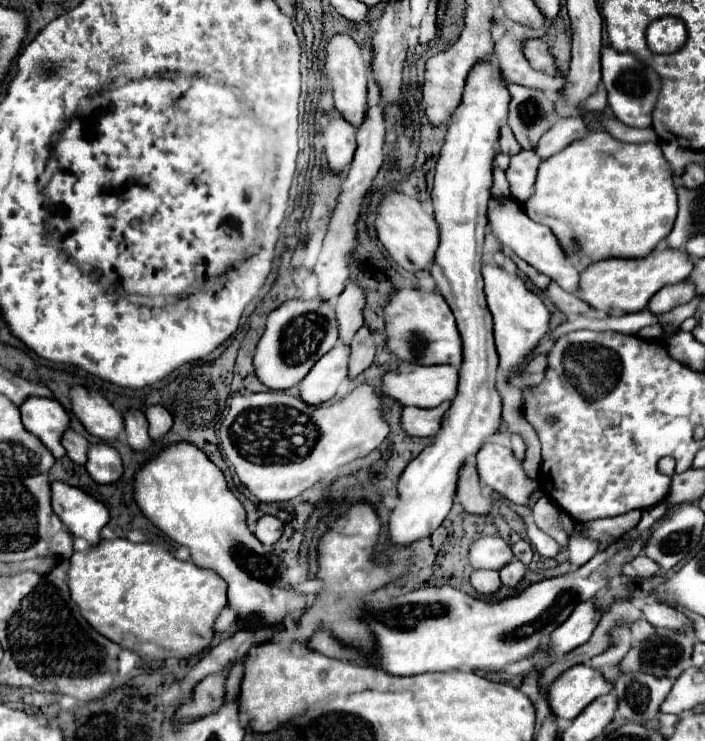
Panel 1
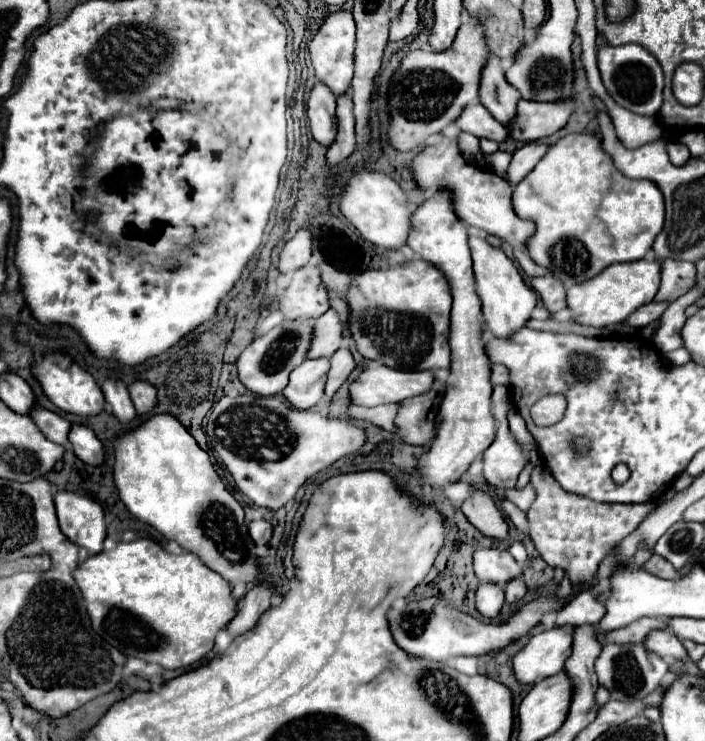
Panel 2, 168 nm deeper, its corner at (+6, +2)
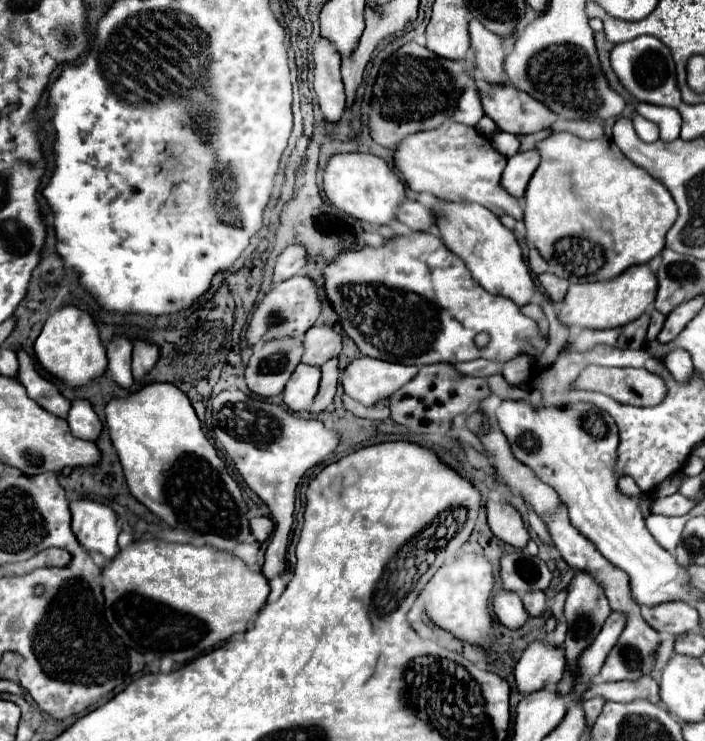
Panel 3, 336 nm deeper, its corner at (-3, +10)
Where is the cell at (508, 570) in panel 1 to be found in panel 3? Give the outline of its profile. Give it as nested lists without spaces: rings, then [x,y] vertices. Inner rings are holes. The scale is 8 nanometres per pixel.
[[[526,593],[522,597],[526,611],[530,613],[530,617],[542,617],[546,611],[546,595],[544,593]]]

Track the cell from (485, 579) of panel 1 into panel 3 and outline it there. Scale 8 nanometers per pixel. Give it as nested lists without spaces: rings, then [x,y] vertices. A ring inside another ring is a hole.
[[[506,593],[494,597],[494,613],[498,621],[508,629],[520,629],[528,621],[528,613],[522,605],[522,599],[518,593]]]

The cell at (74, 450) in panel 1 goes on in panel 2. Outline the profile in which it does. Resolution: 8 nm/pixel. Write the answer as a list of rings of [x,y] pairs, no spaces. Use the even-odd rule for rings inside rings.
[[[37,405],[31,413],[31,419],[35,421],[35,425],[41,429],[41,433],[49,439],[55,441],[63,447],[69,445],[69,431],[71,431],[71,423],[65,421],[61,415],[43,409],[41,405]]]

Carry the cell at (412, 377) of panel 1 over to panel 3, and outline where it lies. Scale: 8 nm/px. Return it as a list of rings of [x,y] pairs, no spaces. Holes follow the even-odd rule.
[[[358,357],[342,371],[344,393],[362,405],[374,405],[378,399],[390,397],[418,373],[418,367],[406,367],[372,357]]]

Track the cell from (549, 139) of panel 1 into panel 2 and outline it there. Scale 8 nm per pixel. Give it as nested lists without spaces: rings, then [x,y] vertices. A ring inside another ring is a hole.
[[[541,141],[525,143],[521,149],[517,149],[507,169],[507,181],[511,185],[517,185],[517,181],[521,181],[537,165],[537,161],[547,153],[547,149],[549,143],[541,143]]]

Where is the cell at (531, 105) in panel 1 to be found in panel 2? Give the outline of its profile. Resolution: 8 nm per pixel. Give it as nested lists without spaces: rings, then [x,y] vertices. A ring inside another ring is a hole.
[[[491,55],[485,71],[481,73],[481,89],[479,101],[493,113],[501,125],[509,127],[517,115],[517,101],[521,99],[519,91],[505,79],[505,71],[501,67],[501,59]]]

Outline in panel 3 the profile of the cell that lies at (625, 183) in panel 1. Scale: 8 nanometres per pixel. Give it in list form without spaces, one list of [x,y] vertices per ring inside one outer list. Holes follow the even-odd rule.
[[[556,133],[536,145],[540,165],[524,195],[526,237],[550,265],[550,273],[570,283],[610,281],[634,265],[644,265],[664,249],[664,237],[676,221],[676,205],[668,189],[654,181],[620,151],[610,139],[584,141],[572,133]]]

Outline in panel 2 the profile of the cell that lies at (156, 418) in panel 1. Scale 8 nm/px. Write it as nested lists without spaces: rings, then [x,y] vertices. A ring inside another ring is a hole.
[[[135,381],[129,385],[131,399],[135,403],[135,409],[139,415],[147,415],[157,405],[157,389],[145,381]]]

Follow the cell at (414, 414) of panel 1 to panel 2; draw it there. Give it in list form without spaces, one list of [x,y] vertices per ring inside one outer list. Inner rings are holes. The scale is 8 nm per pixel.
[[[353,405],[353,407],[349,407],[351,417],[371,421],[373,425],[379,425],[391,433],[397,433],[397,427],[395,427],[397,411],[399,411],[399,405],[379,405],[379,407],[357,407],[357,405]]]

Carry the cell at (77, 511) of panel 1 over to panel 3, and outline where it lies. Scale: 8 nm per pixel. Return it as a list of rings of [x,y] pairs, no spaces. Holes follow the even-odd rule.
[[[80,499],[70,503],[72,511],[72,533],[78,543],[90,551],[100,553],[108,561],[118,555],[116,539],[120,535],[120,527],[116,525],[116,513],[98,501]]]

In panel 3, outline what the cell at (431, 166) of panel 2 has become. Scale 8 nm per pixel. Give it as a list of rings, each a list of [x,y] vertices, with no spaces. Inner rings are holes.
[[[446,121],[438,129],[408,135],[394,147],[394,167],[402,173],[412,191],[428,191],[446,201],[474,201],[498,217],[508,213],[514,219],[522,219],[520,203],[500,185],[506,157],[500,155],[490,145],[490,139],[474,127]]]

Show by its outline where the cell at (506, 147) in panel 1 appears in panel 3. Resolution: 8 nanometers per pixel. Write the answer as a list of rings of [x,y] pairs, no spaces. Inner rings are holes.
[[[466,85],[460,101],[458,101],[458,109],[454,111],[452,119],[458,121],[458,123],[464,123],[464,125],[476,125],[482,117],[482,103],[478,101],[478,91],[474,85]]]

